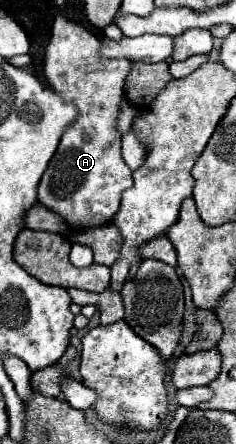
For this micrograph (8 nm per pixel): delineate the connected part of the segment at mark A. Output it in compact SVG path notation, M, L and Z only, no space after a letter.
M64 16L54 20L52 38L46 46L44 74L64 102L76 104L78 118L62 134L60 146L38 186L38 202L56 210L74 230L112 222L120 210L122 192L132 186L130 168L120 154L120 132L116 128L130 60L104 58L100 48L100 38L84 26Z

